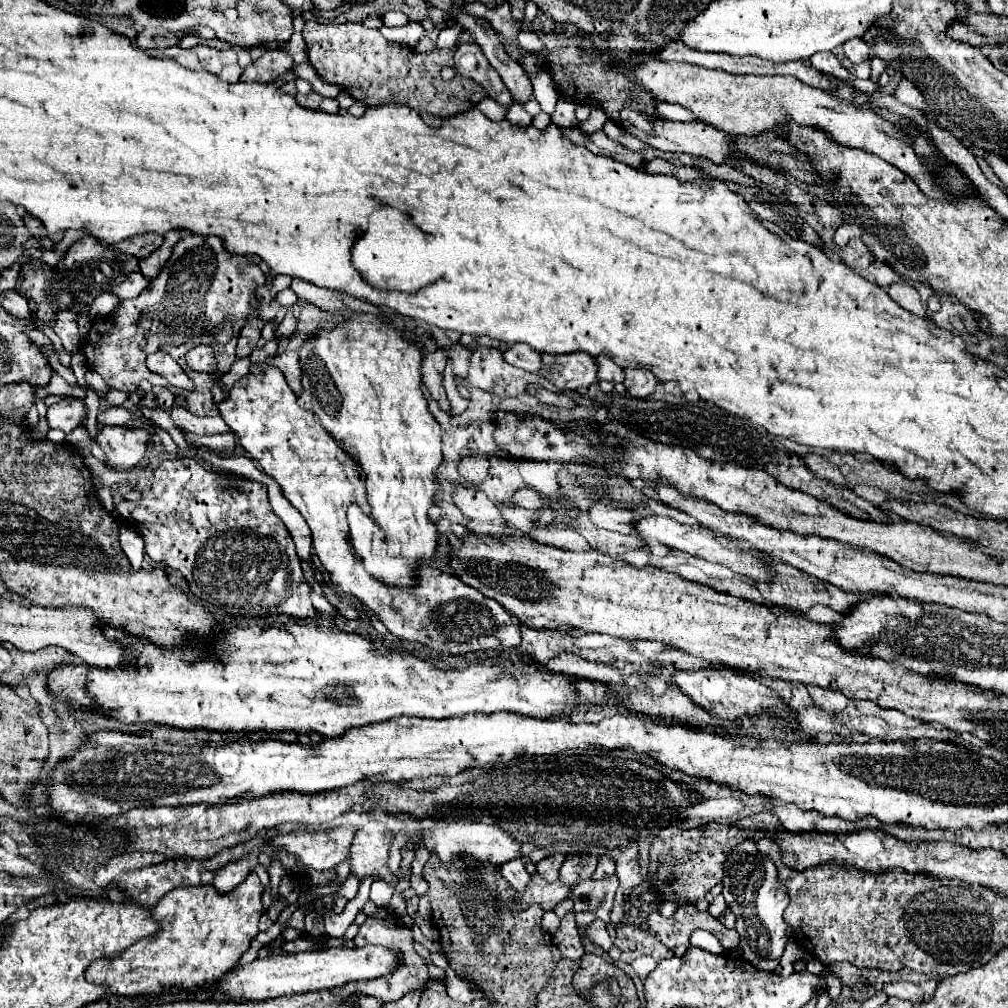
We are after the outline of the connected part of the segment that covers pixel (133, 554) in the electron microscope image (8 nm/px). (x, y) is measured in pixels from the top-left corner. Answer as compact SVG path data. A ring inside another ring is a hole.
M121 523L121 535L119 535L119 539L121 539L121 549L125 551L125 555L127 555L129 563L131 563L131 569L139 571L141 563L143 563L143 557L145 557L143 537L135 529L131 529L131 527L127 527L127 525Z

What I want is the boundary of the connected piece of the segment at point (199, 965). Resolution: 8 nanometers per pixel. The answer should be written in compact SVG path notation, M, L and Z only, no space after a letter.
M255 871L247 875L243 883L239 883L229 893L219 893L213 885L197 885L197 887L179 887L175 891L169 891L159 905L151 911L153 917L161 923L161 931L153 937L145 937L113 959L99 959L89 965L89 981L91 983L107 983L111 995L115 997L137 997L137 995L151 995L155 991L167 991L175 985L181 989L199 989L203 983L217 981L219 975L223 975L227 969L237 965L241 955L249 949L251 939L259 933L259 917L263 911L263 897L265 887L261 885Z

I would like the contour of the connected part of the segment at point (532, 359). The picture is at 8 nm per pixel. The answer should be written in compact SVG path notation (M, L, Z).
M515 343L505 353L503 359L523 371L537 373L541 369L541 355L533 347L527 347L527 343Z

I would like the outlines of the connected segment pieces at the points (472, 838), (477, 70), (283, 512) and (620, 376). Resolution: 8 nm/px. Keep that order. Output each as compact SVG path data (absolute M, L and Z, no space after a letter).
M426 818L422 822L423 845L431 853L437 853L439 861L449 863L453 857L459 857L461 853L465 853L465 855L471 855L473 859L479 859L479 861L503 865L511 859L521 857L521 843L517 839L511 839L511 835L507 831L503 831L501 827L483 825L483 823L469 823L469 821L459 821L459 823L449 825L443 821L434 822Z
M463 43L455 51L455 69L461 75L475 79L479 85L483 85L491 99L495 99L503 107L511 107L511 93L507 91L507 87L503 87L503 81L499 81L499 73L487 63L487 57L479 49L479 45Z
M275 481L267 483L267 493L269 493L269 503L271 503L271 511L283 519L285 527L289 529L295 545L297 545L297 555L301 557L301 561L311 561L311 531L307 521L303 519L303 515L299 515L299 511L295 507L291 507L289 503L285 503L279 485Z
M597 357L599 359L599 377L603 381L611 381L611 383L623 383L625 379L625 371L619 369L611 359L607 357Z

